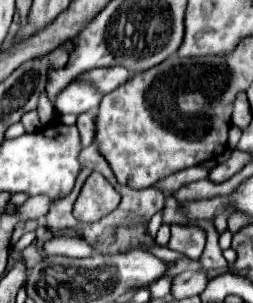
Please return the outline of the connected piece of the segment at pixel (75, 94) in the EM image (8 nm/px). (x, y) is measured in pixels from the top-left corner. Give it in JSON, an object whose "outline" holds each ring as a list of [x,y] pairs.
{"outline":[[[72,82],[68,84],[56,98],[56,110],[60,114],[84,114],[84,112],[94,112],[96,106],[100,104],[102,94],[96,92],[92,84],[84,82]]]}

